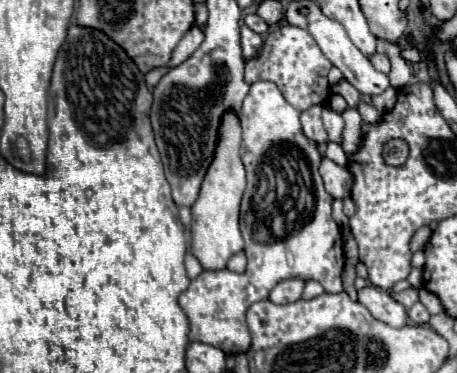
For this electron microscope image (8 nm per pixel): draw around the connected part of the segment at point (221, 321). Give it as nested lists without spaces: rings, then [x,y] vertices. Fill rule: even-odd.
[[[254,82],[250,84],[250,92],[244,98],[240,124],[242,124],[242,162],[246,168],[246,190],[240,208],[240,230],[246,242],[246,258],[248,268],[244,274],[234,274],[230,270],[210,272],[204,270],[190,286],[180,294],[180,306],[190,320],[190,342],[204,342],[216,348],[222,348],[226,354],[246,352],[250,348],[250,332],[246,326],[246,310],[250,304],[258,300],[266,300],[270,290],[288,278],[316,280],[324,286],[326,292],[336,294],[342,292],[342,270],[344,270],[344,250],[340,228],[332,218],[332,196],[324,190],[322,176],[318,172],[320,152],[316,142],[304,136],[300,120],[300,112],[292,108],[282,96],[280,88],[274,82]],[[280,148],[292,148],[296,154],[284,154]]]

